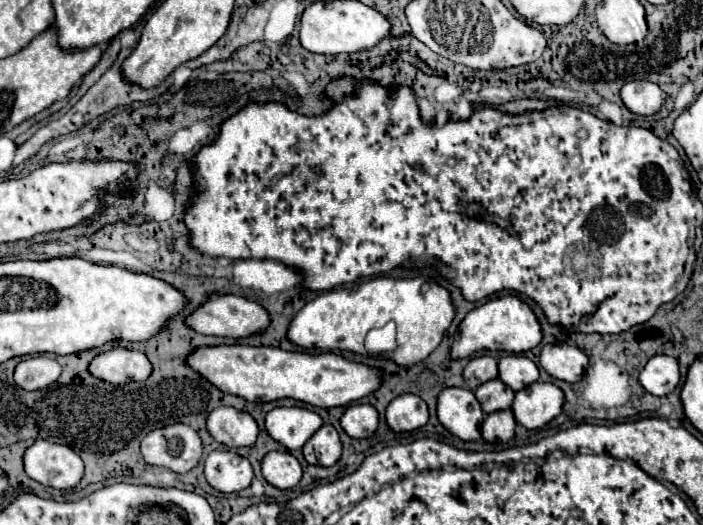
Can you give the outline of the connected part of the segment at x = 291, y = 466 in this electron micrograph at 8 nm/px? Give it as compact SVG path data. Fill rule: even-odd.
M268 452L262 460L264 478L276 488L292 488L302 478L302 466L290 452Z

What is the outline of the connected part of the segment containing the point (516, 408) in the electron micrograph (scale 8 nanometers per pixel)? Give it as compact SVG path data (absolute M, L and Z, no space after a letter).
M534 382L516 392L512 412L518 424L528 430L542 428L562 412L564 392L550 382Z

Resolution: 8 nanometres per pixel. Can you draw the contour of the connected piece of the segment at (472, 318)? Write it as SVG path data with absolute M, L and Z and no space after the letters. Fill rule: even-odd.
M506 294L500 298L492 298L486 304L466 314L466 318L460 322L458 334L454 336L452 358L468 358L470 354L480 350L506 350L520 354L520 352L528 352L540 342L542 342L542 328L534 310L518 296Z

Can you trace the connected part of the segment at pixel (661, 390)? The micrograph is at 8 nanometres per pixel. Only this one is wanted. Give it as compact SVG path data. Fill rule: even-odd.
M666 354L652 356L644 370L640 372L640 384L646 388L646 392L654 396L666 396L670 394L680 380L678 374L678 360Z

